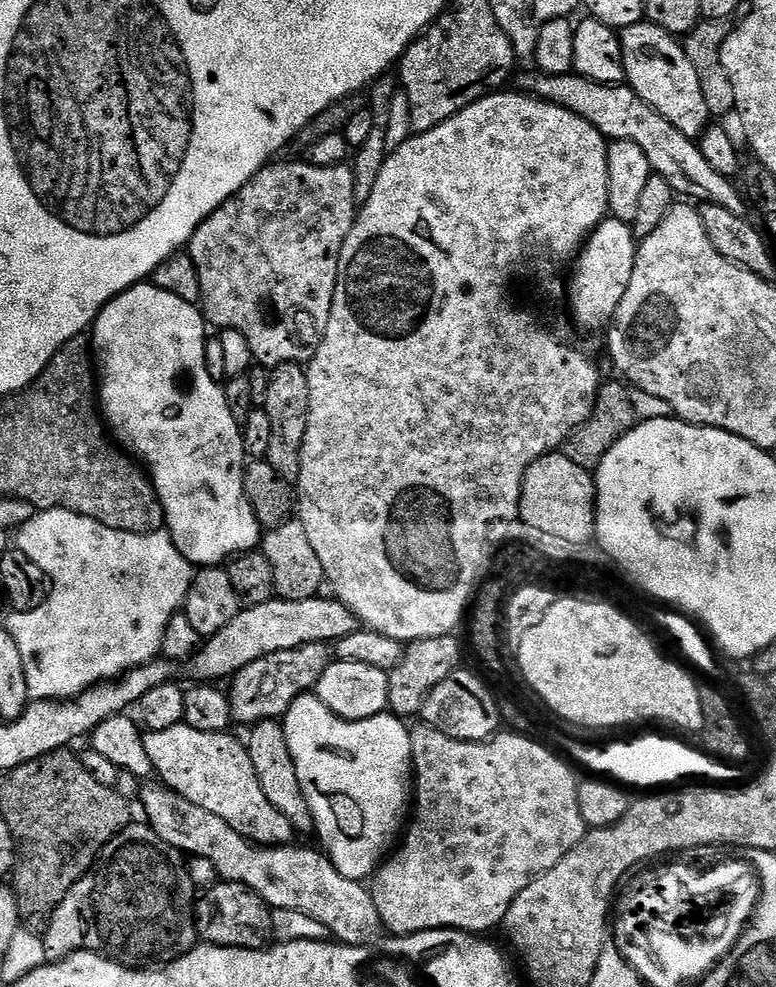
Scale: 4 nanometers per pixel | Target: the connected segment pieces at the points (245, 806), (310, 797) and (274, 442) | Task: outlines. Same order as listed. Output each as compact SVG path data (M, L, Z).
M189 724L170 726L170 730L148 732L145 735L146 754L150 754L152 771L158 777L159 783L172 789L182 798L194 802L194 806L202 806L202 810L210 810L210 814L218 814L222 822L234 826L238 834L242 834L253 844L261 846L284 846L294 836L292 823L262 794L262 786L258 783L258 774L254 774L254 762L250 762L250 754L243 743L240 744L228 732L207 732L194 730Z
M315 694L298 697L284 713L282 723L290 758L294 758L294 770L298 770L298 782L302 782L302 794L310 806L315 835L320 835L324 843L323 851L338 874L351 880L367 881L397 843L406 824L404 815L410 812L414 769L409 725L404 725L407 723L401 717L388 710L370 718L343 720L330 711Z
M279 364L271 369L270 394L262 406L270 414L270 450L266 457L268 464L288 484L295 485L302 470L302 442L306 438L308 411L310 410L310 386L308 373L302 364Z

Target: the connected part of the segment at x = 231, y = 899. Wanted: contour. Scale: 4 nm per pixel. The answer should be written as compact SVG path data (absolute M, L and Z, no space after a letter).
M229 880L217 882L199 893L194 909L196 931L206 944L223 948L262 948L273 939L272 909L254 890Z

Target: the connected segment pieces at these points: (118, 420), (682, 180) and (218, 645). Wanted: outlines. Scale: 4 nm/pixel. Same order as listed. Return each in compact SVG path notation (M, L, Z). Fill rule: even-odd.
M141 282L134 285L133 288L127 288L125 292L117 294L96 315L90 329L90 348L94 353L95 363L98 365L98 403L102 409L103 419L106 421L115 443L127 449L146 469L148 479L151 480L152 487L156 489L156 496L160 499L160 505L164 507L167 535L174 542L174 546L178 546L178 550L187 558L189 564L193 566L220 566L229 558L253 551L261 543L262 529L250 502L246 498L246 490L244 489L246 457L242 424L230 410L223 387L214 378L208 376L204 328L206 329L204 313L197 305L182 302L182 298L162 290L154 283Z
M532 70L529 76L521 78L520 84L519 87L525 93L562 106L586 118L586 122L597 128L604 135L605 140L634 142L634 146L639 146L646 153L653 173L666 178L666 182L670 182L677 197L687 198L700 204L722 206L739 216L749 215L745 193L739 192L732 185L735 184L733 177L718 174L718 170L713 170L710 162L706 162L706 158L702 155L699 143L693 137L682 134L682 130L670 126L670 122L666 122L666 118L662 118L658 110L642 102L642 98L638 98L638 94L633 88L628 87L627 83L603 84L594 82L590 78L582 78L572 72L551 76L539 70Z
M317 594L305 600L273 598L261 604L241 607L238 615L226 622L218 634L207 637L196 649L190 660L191 679L196 682L224 682L250 666L250 662L258 662L258 658L266 658L282 650L294 650L303 644L331 645L346 638L346 634L359 630L362 626L360 620L342 601L335 598L323 600L322 597Z

